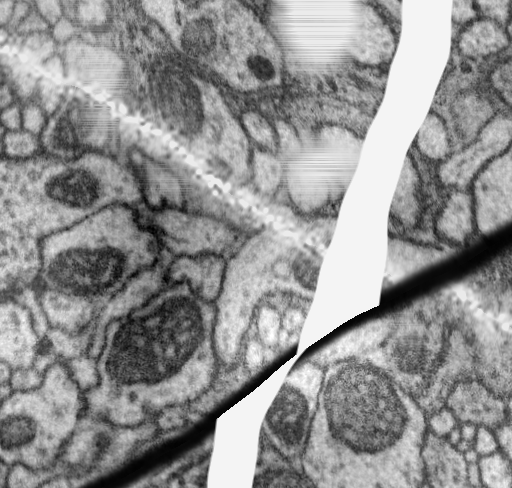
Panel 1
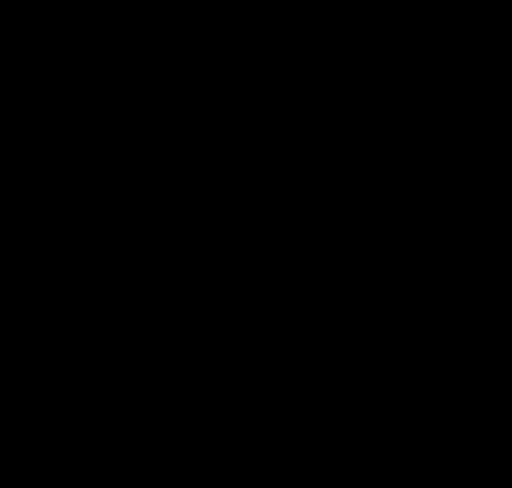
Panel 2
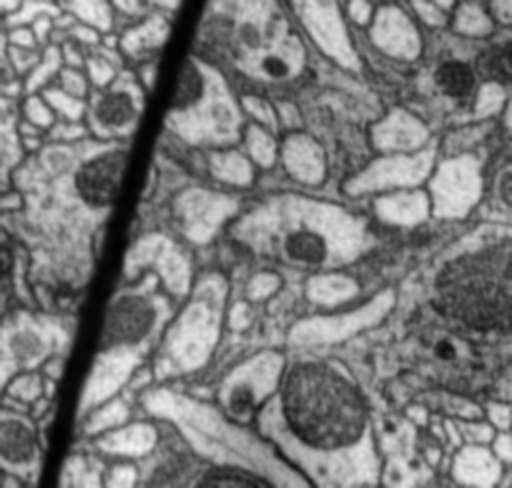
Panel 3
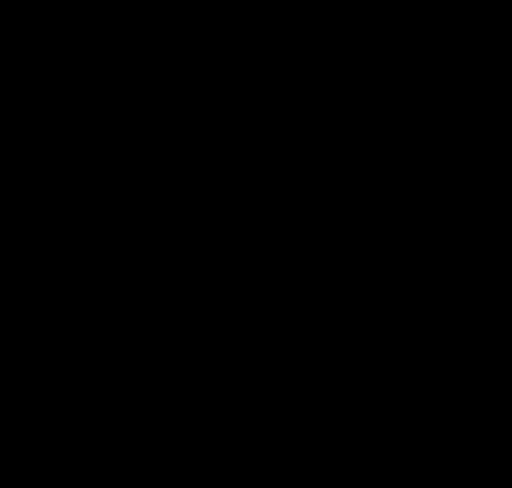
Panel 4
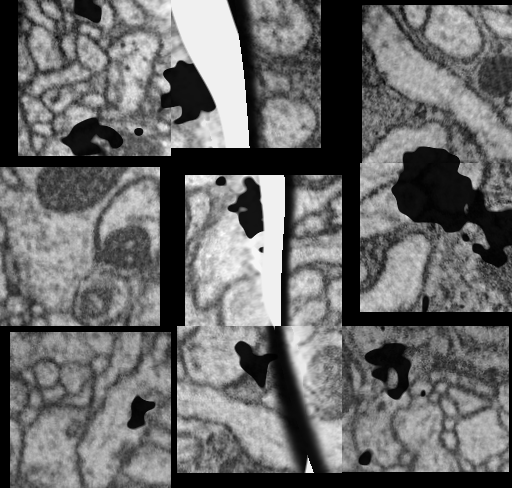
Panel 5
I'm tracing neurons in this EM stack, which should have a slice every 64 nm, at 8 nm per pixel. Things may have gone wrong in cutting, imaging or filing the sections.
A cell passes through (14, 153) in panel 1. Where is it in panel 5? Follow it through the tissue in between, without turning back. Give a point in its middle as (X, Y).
(79, 116)

